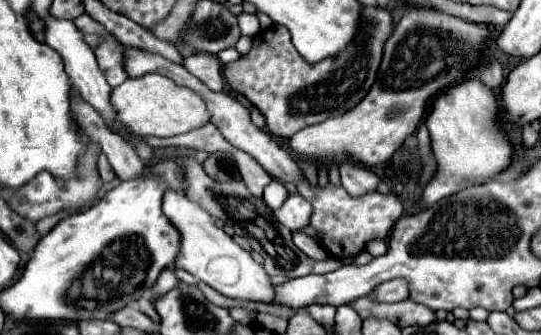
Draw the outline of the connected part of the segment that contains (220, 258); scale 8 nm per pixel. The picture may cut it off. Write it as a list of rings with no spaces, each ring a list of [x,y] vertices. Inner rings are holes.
[[[169,191],[163,197],[163,213],[181,233],[181,255],[175,259],[175,267],[189,271],[195,279],[205,281],[207,285],[211,285],[215,291],[229,299],[277,305],[273,301],[275,285],[271,283],[271,277],[265,273],[263,265],[257,263],[249,251],[237,245],[233,237],[219,229],[209,217],[209,213],[205,213],[205,209],[193,205],[193,201],[189,201],[185,195]]]

